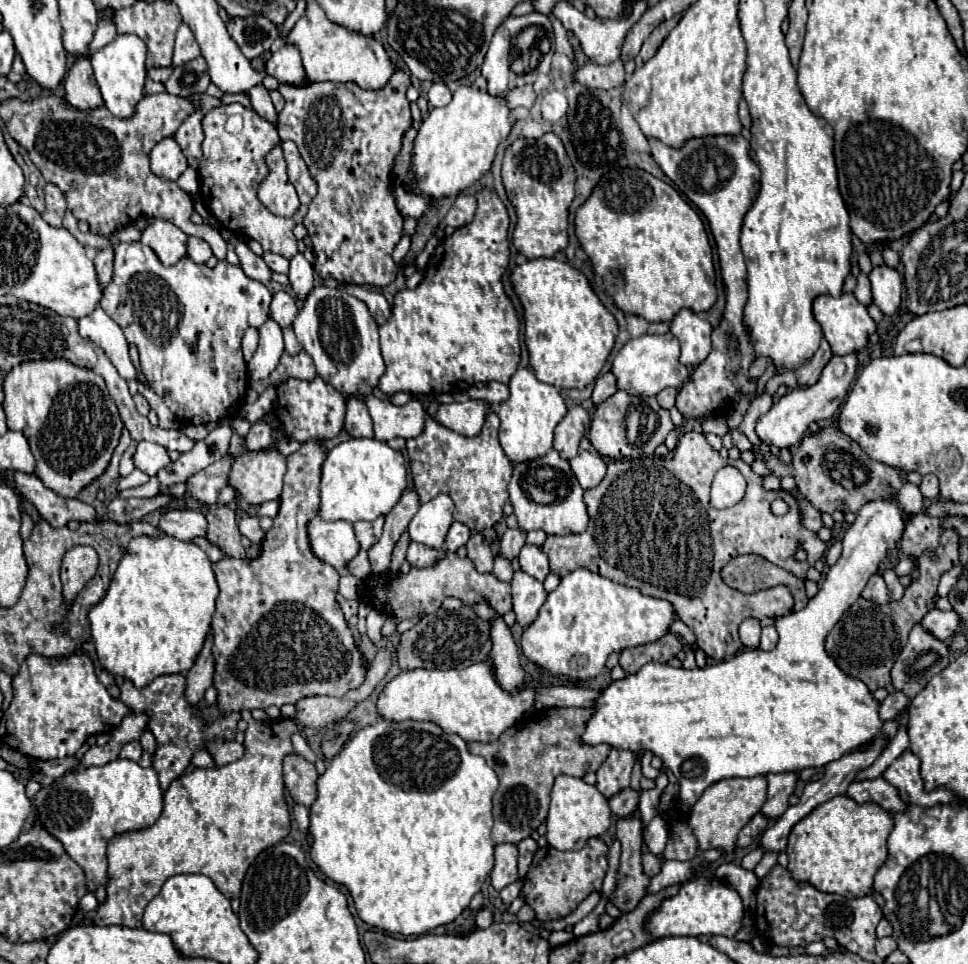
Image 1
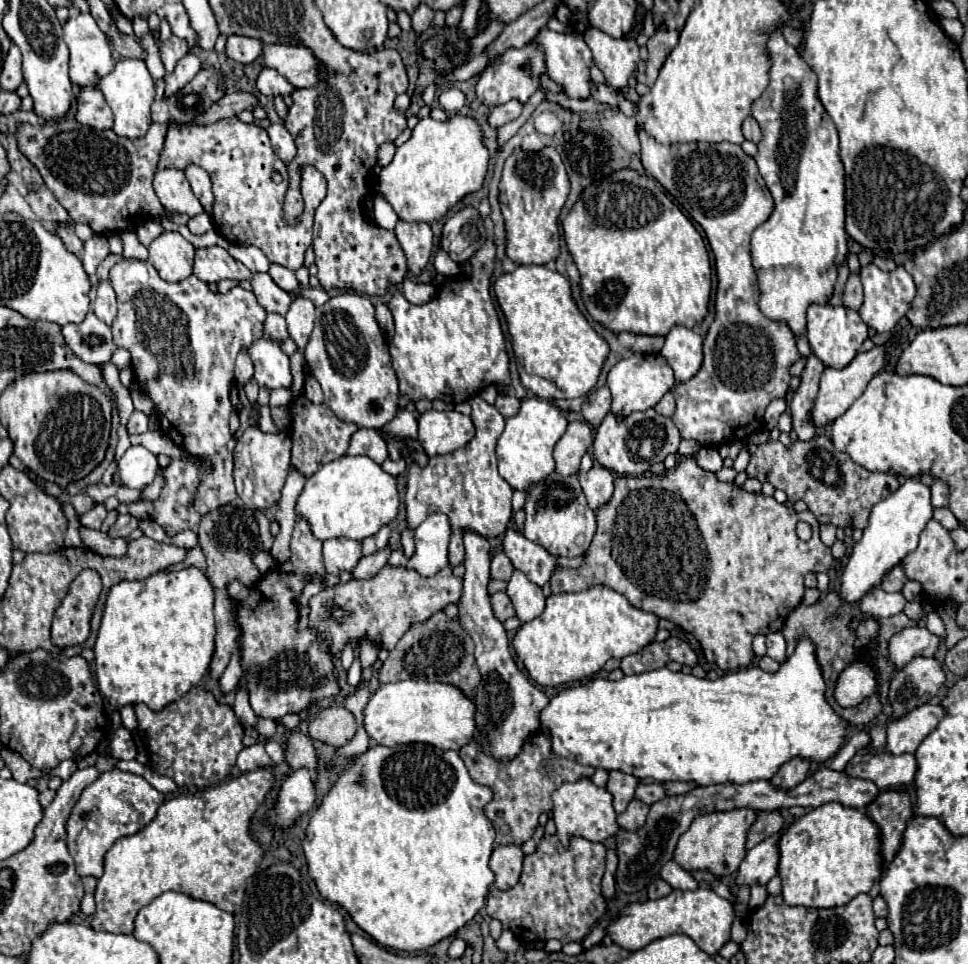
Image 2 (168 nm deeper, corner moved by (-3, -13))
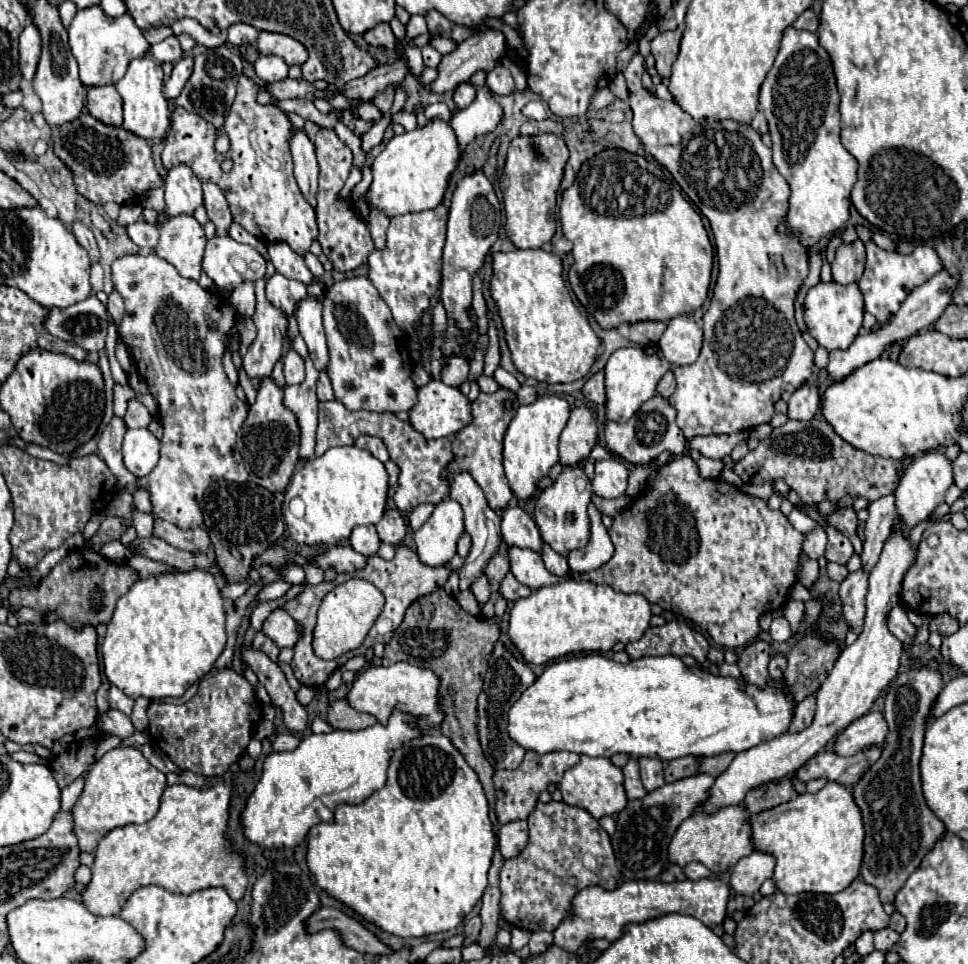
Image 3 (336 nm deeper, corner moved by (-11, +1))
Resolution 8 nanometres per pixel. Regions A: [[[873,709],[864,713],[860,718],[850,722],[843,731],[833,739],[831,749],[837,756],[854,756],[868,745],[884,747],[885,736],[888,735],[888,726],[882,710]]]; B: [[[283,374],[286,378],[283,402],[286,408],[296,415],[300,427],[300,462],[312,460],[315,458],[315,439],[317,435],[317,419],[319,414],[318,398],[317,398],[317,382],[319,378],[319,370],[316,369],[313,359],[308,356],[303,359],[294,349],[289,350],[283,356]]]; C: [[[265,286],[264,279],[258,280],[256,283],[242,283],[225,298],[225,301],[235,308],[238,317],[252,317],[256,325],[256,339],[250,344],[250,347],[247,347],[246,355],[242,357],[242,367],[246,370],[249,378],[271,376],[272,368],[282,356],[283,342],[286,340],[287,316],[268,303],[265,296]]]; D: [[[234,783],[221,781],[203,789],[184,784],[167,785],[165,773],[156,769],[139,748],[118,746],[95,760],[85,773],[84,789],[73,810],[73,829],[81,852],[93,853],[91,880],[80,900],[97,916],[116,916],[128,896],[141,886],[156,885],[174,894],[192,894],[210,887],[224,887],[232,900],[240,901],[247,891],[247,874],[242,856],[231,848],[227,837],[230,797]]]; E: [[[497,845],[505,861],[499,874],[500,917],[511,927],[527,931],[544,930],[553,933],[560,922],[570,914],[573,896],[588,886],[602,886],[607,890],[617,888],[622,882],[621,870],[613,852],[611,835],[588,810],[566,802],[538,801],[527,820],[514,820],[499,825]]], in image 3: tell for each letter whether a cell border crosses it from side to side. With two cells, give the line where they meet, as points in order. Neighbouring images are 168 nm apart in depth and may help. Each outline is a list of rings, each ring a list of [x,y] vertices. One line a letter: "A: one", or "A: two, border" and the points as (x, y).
A: one
B: two, border (305, 359), (304, 379), (300, 383), (287, 385)
C: two, border (255, 283), (255, 306), (252, 316)
D: two, border (166, 784), (157, 812), (150, 819), (139, 824), (113, 827), (97, 843), (93, 853)
E: two, border (527, 820), (528, 837), (526, 843), (516, 855), (505, 859)

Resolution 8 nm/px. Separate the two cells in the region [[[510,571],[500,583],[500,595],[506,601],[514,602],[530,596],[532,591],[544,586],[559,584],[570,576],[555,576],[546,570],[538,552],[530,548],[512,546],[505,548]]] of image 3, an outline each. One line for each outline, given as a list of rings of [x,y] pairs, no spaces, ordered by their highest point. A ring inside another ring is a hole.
[[[512,546],[505,548],[510,563],[510,571],[516,580],[528,588],[538,590],[544,586],[559,584],[570,576],[555,576],[546,570],[538,552],[530,548]]]
[[[508,571],[502,580],[502,583],[500,583],[499,591],[501,597],[505,598],[506,601],[514,602],[519,600],[519,598],[530,596],[533,590],[518,582],[512,572]]]

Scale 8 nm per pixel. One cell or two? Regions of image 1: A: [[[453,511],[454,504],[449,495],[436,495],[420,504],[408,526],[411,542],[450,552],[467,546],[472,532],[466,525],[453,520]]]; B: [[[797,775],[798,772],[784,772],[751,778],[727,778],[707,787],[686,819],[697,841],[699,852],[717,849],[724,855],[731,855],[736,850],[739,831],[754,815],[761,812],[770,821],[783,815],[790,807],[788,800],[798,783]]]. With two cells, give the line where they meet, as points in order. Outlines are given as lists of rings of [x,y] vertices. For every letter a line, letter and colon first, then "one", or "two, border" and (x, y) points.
A: two, border (454, 521), (446, 531), (443, 548)
B: two, border (764, 775), (767, 784), (766, 801), (761, 806), (760, 811)

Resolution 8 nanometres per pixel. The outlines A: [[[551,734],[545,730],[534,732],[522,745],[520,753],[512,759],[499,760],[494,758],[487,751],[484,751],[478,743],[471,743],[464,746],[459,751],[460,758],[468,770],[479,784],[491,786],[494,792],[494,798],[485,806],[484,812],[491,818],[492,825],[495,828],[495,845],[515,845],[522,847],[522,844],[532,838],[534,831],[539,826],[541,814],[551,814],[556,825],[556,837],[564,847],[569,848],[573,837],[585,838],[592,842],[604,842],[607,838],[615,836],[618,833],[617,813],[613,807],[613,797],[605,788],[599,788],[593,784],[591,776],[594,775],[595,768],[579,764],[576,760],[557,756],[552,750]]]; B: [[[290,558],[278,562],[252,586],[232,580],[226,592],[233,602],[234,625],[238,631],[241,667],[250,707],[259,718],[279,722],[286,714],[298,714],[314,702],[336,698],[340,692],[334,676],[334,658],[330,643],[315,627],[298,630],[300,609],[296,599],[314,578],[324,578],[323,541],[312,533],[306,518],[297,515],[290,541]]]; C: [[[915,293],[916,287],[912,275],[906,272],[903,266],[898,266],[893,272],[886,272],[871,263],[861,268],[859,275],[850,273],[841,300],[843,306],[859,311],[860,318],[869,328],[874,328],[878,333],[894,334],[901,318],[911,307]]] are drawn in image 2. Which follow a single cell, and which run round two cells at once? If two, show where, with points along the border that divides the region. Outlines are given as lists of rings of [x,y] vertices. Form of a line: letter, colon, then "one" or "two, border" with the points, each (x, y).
A: two, border (590, 778), (582, 777), (576, 781), (561, 783), (551, 794), (550, 813)
B: one
C: two, border (859, 275), (863, 293), (859, 311)

